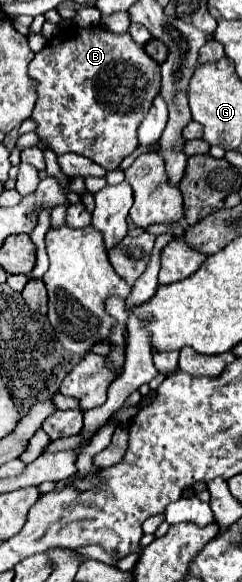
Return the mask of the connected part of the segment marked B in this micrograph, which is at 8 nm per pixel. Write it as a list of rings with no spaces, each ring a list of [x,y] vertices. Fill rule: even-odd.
[[[70,25],[54,35],[46,47],[34,55],[28,73],[38,81],[38,99],[32,119],[38,123],[36,133],[46,141],[56,155],[78,153],[104,169],[116,169],[124,157],[128,157],[136,147],[136,129],[148,113],[152,99],[160,93],[160,65],[150,59],[144,47],[136,45],[130,35],[116,35],[104,27],[80,29]]]

